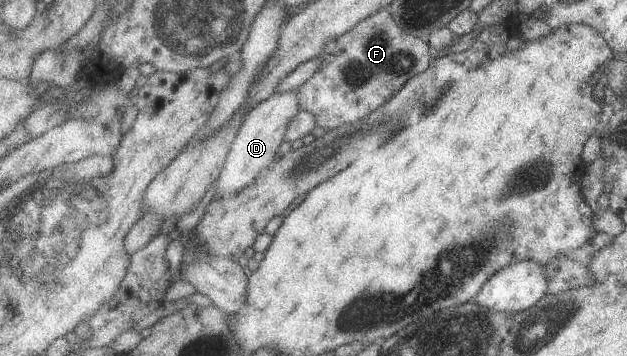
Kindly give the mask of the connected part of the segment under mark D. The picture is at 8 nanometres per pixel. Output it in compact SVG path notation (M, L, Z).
M298 89L275 93L270 99L260 102L246 117L242 129L232 151L228 155L226 167L217 179L215 195L230 195L230 193L242 193L243 190L252 183L264 169L271 167L274 161L280 156L278 149L286 141L286 133L290 127L290 121L302 111L300 99L298 99Z

